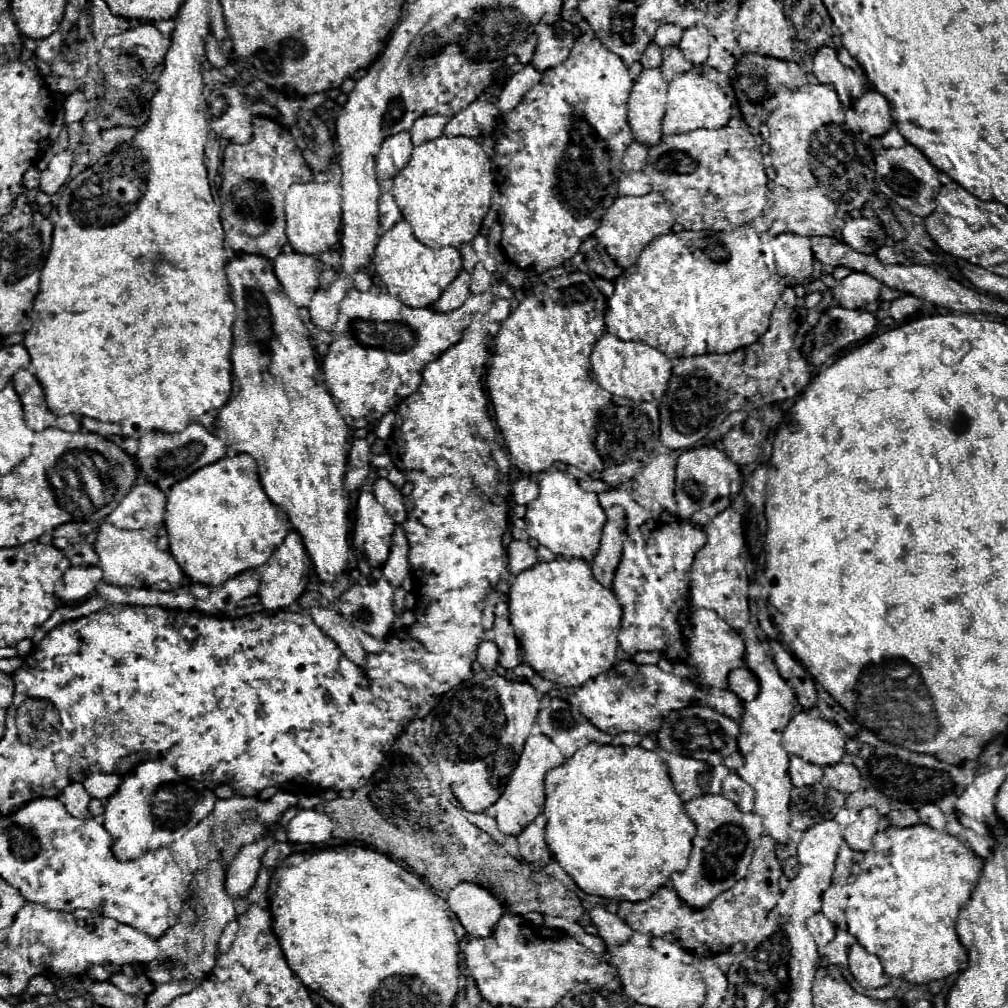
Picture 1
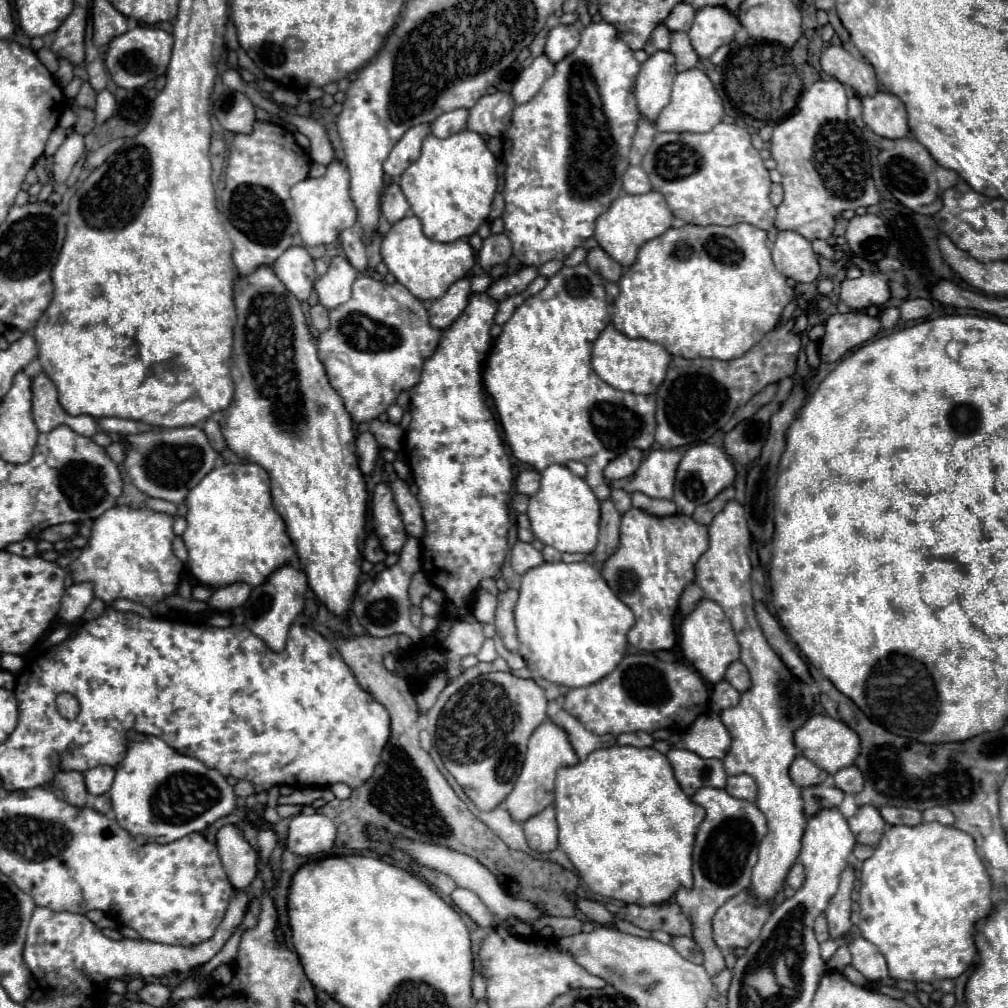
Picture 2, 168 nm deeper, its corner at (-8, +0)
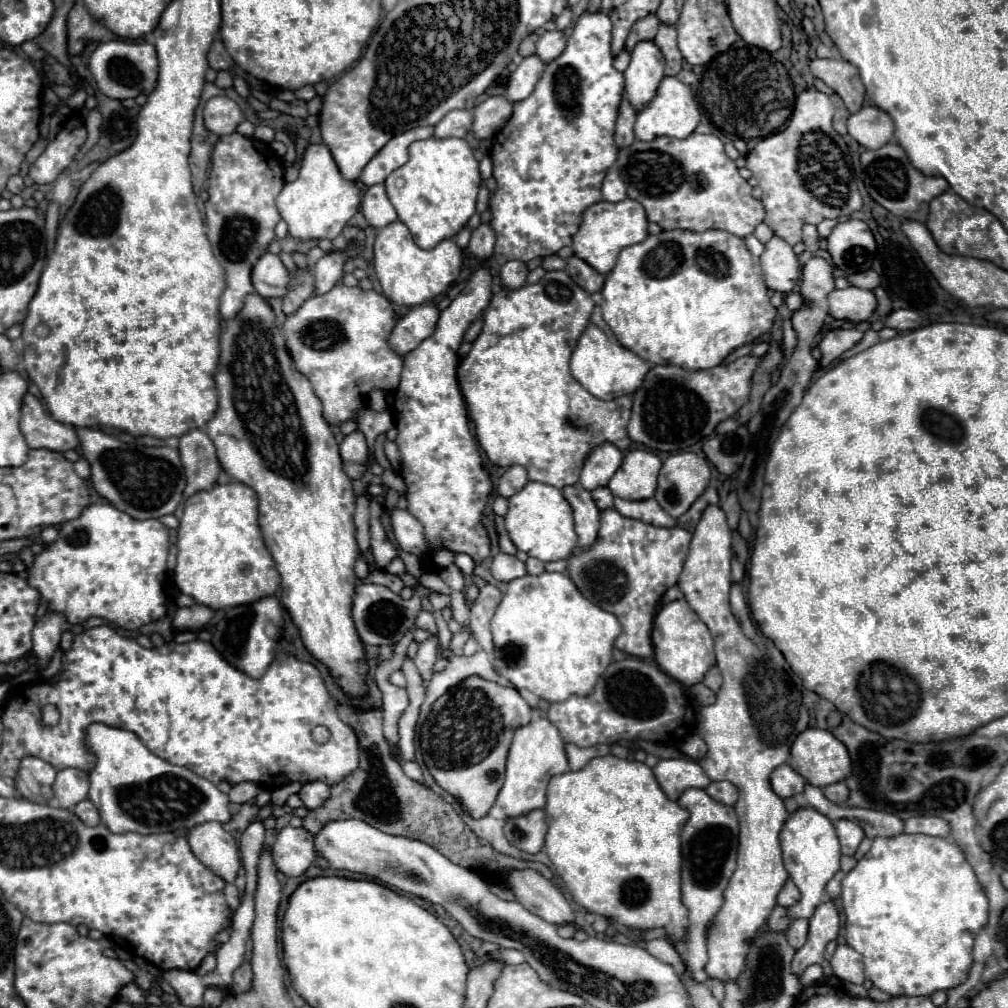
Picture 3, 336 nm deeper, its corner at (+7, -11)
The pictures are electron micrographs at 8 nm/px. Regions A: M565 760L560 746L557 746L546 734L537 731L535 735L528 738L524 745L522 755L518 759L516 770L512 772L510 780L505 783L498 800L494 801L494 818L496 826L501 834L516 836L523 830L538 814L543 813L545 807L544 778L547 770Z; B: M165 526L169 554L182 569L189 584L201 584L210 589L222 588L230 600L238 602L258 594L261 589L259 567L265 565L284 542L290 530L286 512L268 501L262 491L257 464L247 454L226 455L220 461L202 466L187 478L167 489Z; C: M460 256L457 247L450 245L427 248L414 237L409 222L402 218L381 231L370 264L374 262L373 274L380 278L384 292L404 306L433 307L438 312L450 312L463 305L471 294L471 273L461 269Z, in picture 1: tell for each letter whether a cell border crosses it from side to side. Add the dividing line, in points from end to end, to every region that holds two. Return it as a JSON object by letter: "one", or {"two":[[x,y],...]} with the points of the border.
{"A":"one","B":{"two":[[258,569],[253,568],[239,573],[232,577],[224,586]]},"C":{"two":[[460,268],[439,294],[433,306]]}}

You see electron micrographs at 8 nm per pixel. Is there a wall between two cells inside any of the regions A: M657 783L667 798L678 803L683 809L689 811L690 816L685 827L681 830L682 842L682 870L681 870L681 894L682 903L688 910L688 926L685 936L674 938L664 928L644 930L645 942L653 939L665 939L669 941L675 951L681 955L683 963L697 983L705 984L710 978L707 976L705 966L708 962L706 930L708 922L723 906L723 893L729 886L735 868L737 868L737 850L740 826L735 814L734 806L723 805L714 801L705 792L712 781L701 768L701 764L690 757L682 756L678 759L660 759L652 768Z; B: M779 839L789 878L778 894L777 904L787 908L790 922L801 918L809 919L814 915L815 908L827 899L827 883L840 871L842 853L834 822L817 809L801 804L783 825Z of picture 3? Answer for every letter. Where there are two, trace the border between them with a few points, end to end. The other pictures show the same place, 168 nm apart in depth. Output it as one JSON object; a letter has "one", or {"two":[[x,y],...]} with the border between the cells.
{"A":{"two":[[703,790],[701,788],[687,788],[678,797],[676,802]]},"B":{"two":[[789,877],[800,893],[800,896],[795,903],[787,908]]}}

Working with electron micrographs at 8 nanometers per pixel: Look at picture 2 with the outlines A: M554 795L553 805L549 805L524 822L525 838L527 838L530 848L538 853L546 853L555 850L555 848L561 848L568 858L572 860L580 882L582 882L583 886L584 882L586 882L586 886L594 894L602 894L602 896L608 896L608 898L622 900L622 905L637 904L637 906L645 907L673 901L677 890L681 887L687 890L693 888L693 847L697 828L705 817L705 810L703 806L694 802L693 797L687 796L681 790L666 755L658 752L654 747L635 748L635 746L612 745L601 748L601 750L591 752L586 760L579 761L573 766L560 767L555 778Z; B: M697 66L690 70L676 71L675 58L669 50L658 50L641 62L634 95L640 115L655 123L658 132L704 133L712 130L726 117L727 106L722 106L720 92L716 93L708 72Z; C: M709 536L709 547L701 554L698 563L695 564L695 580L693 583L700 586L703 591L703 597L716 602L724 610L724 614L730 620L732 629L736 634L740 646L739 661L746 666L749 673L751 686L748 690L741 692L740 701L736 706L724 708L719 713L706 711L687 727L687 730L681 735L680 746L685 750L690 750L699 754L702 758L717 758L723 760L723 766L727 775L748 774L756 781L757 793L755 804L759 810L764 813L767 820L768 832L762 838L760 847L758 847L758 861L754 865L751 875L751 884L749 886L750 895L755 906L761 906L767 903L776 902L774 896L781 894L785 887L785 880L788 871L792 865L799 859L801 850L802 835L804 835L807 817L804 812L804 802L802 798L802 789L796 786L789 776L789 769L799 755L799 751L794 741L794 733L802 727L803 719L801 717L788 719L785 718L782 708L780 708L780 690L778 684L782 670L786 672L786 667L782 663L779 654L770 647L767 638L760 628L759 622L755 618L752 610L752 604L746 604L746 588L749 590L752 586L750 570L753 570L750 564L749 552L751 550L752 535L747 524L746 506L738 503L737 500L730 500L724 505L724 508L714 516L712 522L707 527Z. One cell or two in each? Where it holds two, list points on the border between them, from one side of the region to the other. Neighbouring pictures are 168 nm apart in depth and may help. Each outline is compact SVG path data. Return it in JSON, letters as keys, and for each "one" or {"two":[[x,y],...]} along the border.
{"A":{"two":[[553,805],[557,826],[559,847]]},"B":{"two":[[677,72],[671,85],[669,100],[656,115],[655,122]]},"C":{"two":[[719,713],[719,719],[731,738],[730,745],[723,759]]}}

